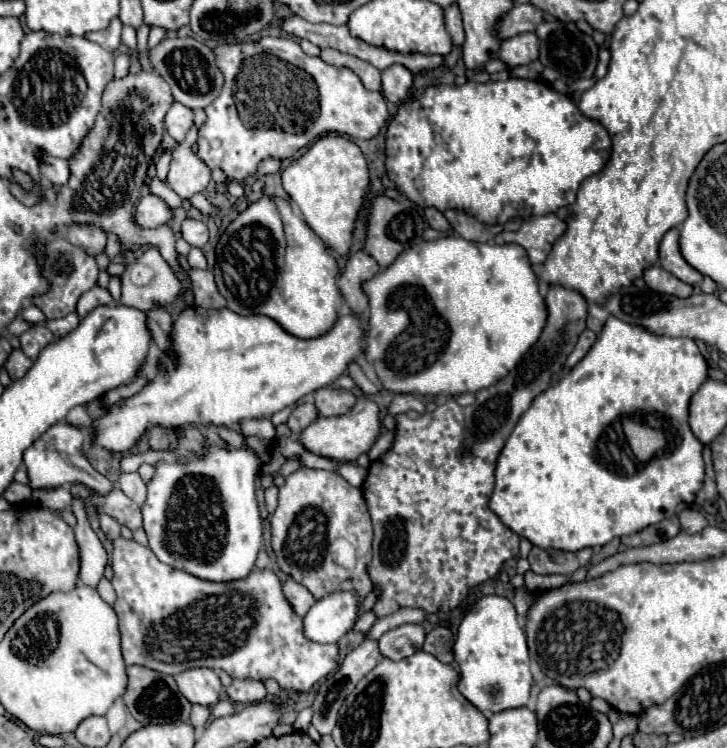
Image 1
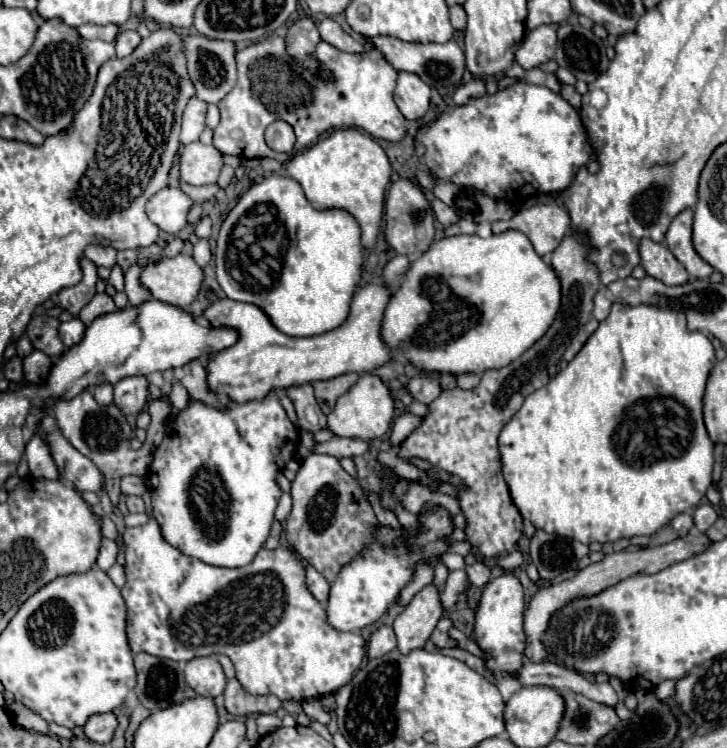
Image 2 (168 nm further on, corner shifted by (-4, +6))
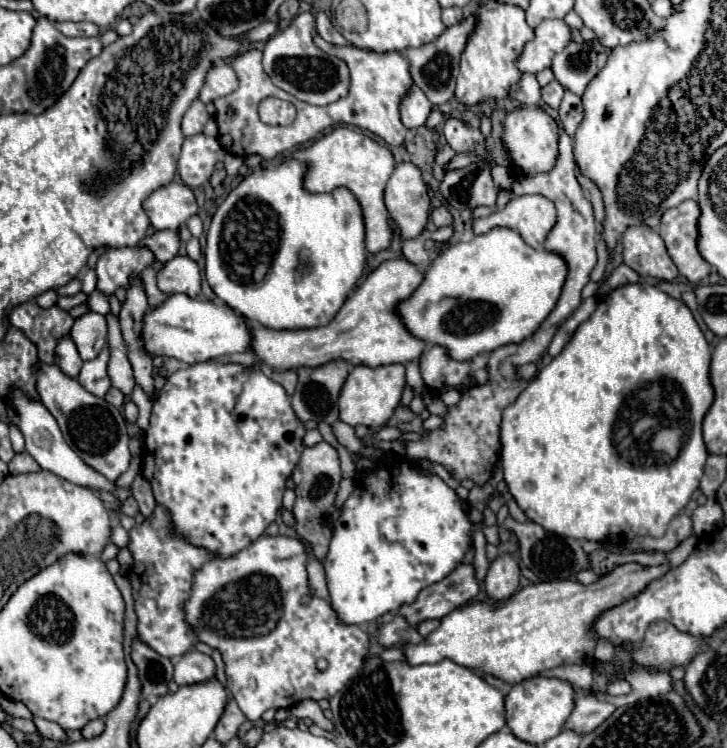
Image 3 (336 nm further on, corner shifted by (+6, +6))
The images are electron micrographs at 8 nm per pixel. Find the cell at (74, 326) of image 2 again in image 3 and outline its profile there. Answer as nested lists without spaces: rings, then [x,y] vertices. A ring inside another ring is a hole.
[[[62,336],[62,338],[58,340],[54,360],[56,360],[56,364],[62,368],[64,374],[74,376],[74,378],[78,376],[78,372],[80,372],[80,368],[82,368],[82,364],[84,364],[82,358],[80,358],[80,354],[78,354],[78,350],[76,350],[76,344],[74,344],[74,340],[72,340],[70,336]]]

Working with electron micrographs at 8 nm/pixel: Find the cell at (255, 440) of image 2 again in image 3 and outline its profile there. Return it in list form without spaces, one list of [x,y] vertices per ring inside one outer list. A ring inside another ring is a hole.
[[[214,360],[186,366],[168,376],[154,402],[150,428],[142,444],[142,474],[154,490],[158,504],[166,506],[172,530],[186,536],[192,546],[202,546],[218,558],[232,558],[238,550],[260,538],[282,506],[284,480],[296,468],[304,426],[290,406],[286,390],[264,376],[256,366],[218,364]]]

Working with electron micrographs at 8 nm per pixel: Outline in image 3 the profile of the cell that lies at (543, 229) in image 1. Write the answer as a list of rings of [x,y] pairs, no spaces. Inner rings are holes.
[[[516,196],[504,210],[492,212],[486,218],[478,218],[472,228],[474,234],[484,234],[494,226],[506,226],[516,230],[524,242],[536,250],[544,248],[548,232],[554,228],[556,208],[544,196]]]

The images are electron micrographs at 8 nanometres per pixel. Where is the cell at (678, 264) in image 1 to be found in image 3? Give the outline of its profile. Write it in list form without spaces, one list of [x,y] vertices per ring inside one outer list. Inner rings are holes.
[[[686,200],[680,206],[664,212],[660,230],[658,230],[678,272],[690,284],[698,284],[710,274],[710,264],[698,254],[698,248],[696,248],[698,216],[700,216],[698,202]]]

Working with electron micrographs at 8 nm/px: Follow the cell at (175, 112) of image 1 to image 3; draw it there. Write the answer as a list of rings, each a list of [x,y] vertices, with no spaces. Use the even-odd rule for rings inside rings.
[[[196,98],[190,108],[186,110],[184,118],[182,118],[182,134],[184,136],[194,136],[194,134],[200,134],[204,124],[208,120],[208,112],[204,108],[204,104]]]

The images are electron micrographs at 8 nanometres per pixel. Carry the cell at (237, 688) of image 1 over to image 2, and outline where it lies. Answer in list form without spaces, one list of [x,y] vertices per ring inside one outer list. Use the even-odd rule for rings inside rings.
[[[236,678],[228,680],[224,690],[226,710],[232,716],[250,716],[250,714],[270,714],[282,708],[282,702],[276,696],[250,696]]]

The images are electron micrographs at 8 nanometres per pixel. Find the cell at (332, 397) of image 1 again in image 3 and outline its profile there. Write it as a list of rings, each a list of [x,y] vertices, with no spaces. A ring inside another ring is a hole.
[[[334,360],[320,368],[300,368],[298,386],[292,394],[292,408],[300,420],[328,422],[338,420],[338,394],[350,372],[350,364]]]

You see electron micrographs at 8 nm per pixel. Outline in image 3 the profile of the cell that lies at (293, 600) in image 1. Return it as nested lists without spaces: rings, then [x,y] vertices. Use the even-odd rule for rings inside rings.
[[[308,560],[308,582],[310,582],[310,594],[318,598],[328,598],[328,588],[326,588],[326,578],[324,578],[324,566],[316,560]]]

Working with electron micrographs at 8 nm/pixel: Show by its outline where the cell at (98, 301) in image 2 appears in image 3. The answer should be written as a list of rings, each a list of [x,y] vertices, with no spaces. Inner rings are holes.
[[[86,312],[76,318],[70,336],[82,360],[94,360],[106,346],[106,318],[96,312]]]

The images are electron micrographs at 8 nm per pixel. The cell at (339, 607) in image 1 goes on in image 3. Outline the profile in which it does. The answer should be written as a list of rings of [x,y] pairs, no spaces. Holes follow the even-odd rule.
[[[386,458],[372,474],[360,478],[356,484],[358,486],[344,502],[342,514],[336,520],[330,550],[324,560],[330,604],[338,614],[338,620],[348,626],[376,622],[384,612],[396,612],[402,604],[414,602],[422,588],[448,576],[468,550],[468,534],[472,526],[454,490],[438,476],[420,476],[414,470],[414,464],[406,458]]]

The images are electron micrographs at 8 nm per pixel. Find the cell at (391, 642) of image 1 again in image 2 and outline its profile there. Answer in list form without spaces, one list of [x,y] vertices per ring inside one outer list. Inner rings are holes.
[[[434,584],[424,586],[394,622],[398,650],[402,654],[408,654],[410,650],[422,648],[442,614],[444,606],[440,602],[438,588]]]

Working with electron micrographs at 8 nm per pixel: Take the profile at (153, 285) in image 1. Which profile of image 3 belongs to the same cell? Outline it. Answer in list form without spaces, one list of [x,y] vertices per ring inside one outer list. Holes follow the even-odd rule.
[[[174,256],[164,264],[156,276],[158,288],[164,294],[182,292],[190,298],[196,298],[200,292],[200,270],[194,260],[188,256]]]

